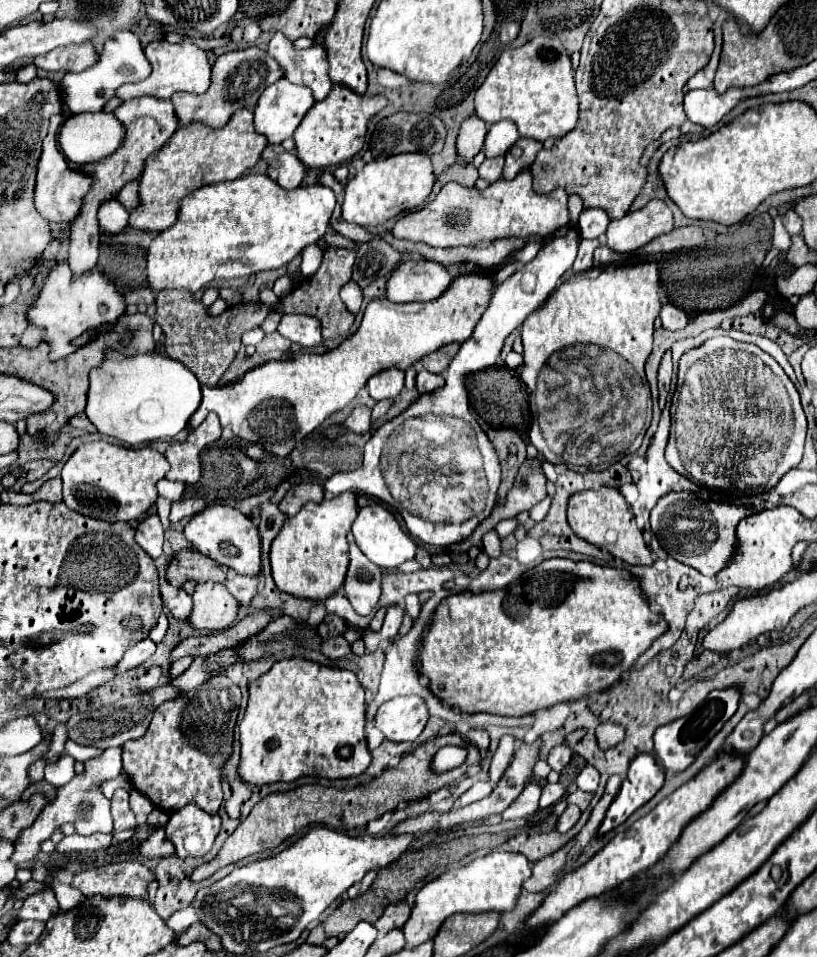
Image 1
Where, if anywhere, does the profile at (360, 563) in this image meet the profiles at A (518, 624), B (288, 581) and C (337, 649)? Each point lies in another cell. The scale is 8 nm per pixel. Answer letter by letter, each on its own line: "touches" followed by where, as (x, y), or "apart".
A: apart
B: touches (347, 566)
C: apart

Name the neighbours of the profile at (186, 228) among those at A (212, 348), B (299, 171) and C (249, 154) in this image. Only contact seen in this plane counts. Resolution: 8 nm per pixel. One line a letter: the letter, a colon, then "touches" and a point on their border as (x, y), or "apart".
A: touches (186, 291)
B: touches (279, 185)
C: touches (193, 191)

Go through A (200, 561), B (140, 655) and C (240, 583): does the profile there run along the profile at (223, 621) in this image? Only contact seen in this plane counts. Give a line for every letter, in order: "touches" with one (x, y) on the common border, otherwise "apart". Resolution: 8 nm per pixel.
A: touches (210, 580)
B: apart
C: touches (231, 593)

